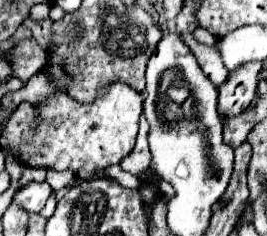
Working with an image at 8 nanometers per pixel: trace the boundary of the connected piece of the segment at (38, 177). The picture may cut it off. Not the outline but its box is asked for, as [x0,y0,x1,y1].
[17,168,45,190]

